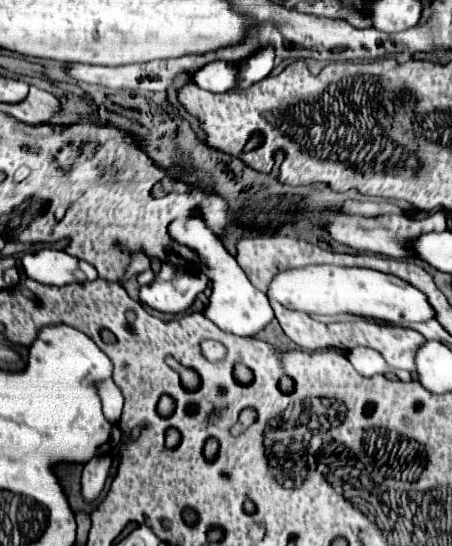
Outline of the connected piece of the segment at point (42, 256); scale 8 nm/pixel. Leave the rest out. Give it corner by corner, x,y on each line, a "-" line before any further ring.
42,248
36,254
24,254
22,268
28,278
48,286
66,286
72,282
98,278
94,266
54,248

